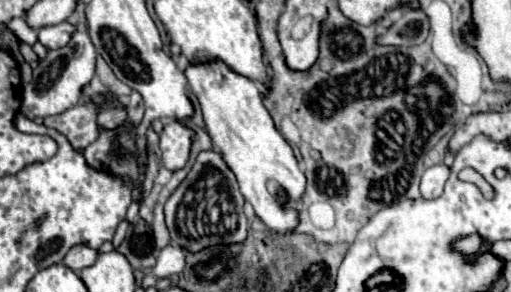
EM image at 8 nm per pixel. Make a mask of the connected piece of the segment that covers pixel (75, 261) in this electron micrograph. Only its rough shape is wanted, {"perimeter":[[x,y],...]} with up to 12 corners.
{"perimeter":[[74,245],[62,263],[74,273],[96,261],[88,245]]}

